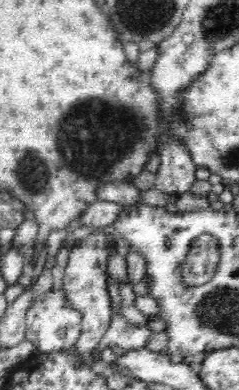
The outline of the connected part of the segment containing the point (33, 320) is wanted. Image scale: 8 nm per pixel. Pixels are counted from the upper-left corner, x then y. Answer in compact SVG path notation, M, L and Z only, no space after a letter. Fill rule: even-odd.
M63 290L39 294L26 315L26 339L33 343L39 354L69 351L81 335L81 313L69 307Z

